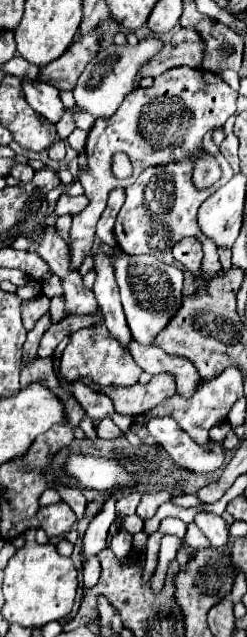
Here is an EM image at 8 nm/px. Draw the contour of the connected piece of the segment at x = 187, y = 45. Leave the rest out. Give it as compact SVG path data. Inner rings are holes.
M179 29L161 49L161 53L157 53L157 57L153 57L153 61L149 61L149 65L141 67L141 73L137 73L137 83L133 83L133 89L139 87L139 81L143 77L159 77L161 73L165 73L167 69L173 67L201 67L201 59L203 59L203 41L197 33L193 33L193 29Z

